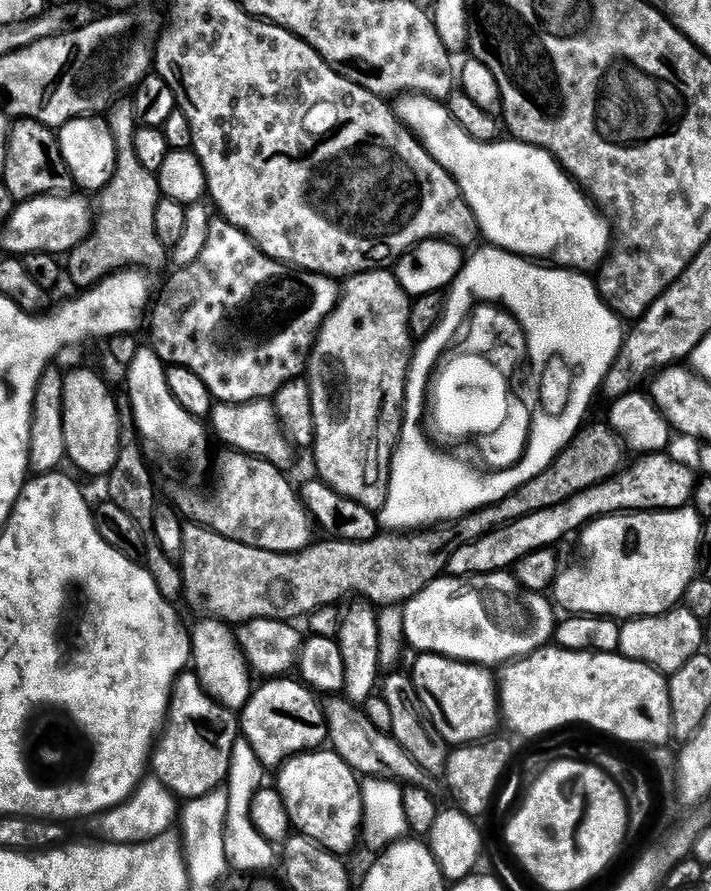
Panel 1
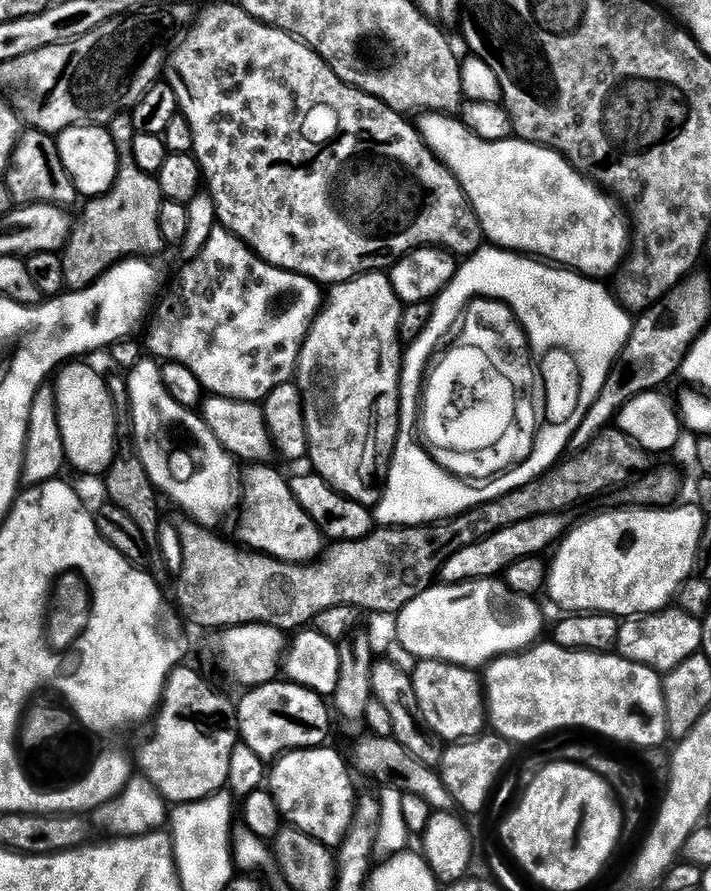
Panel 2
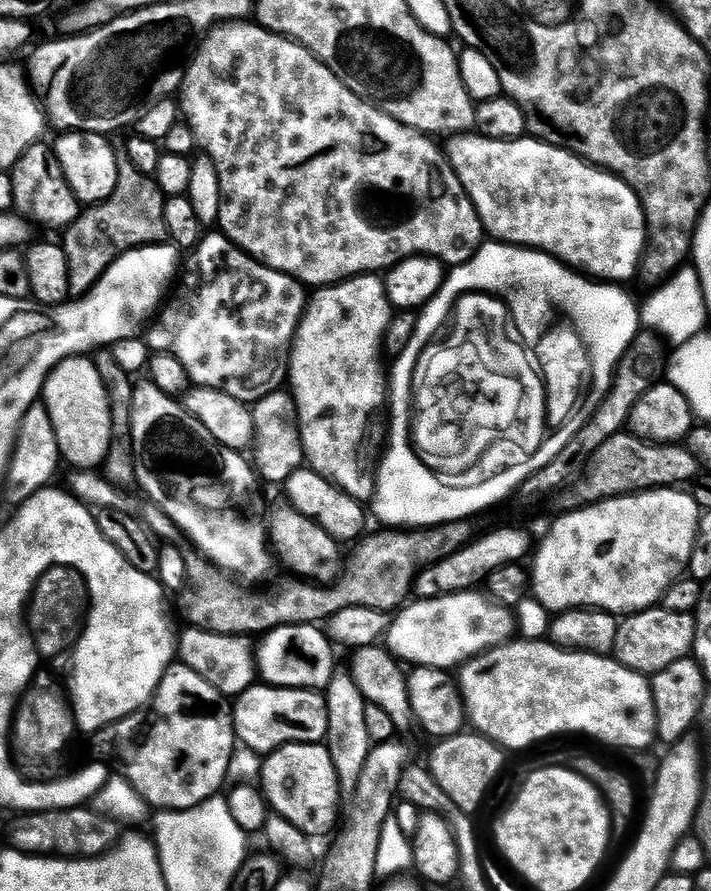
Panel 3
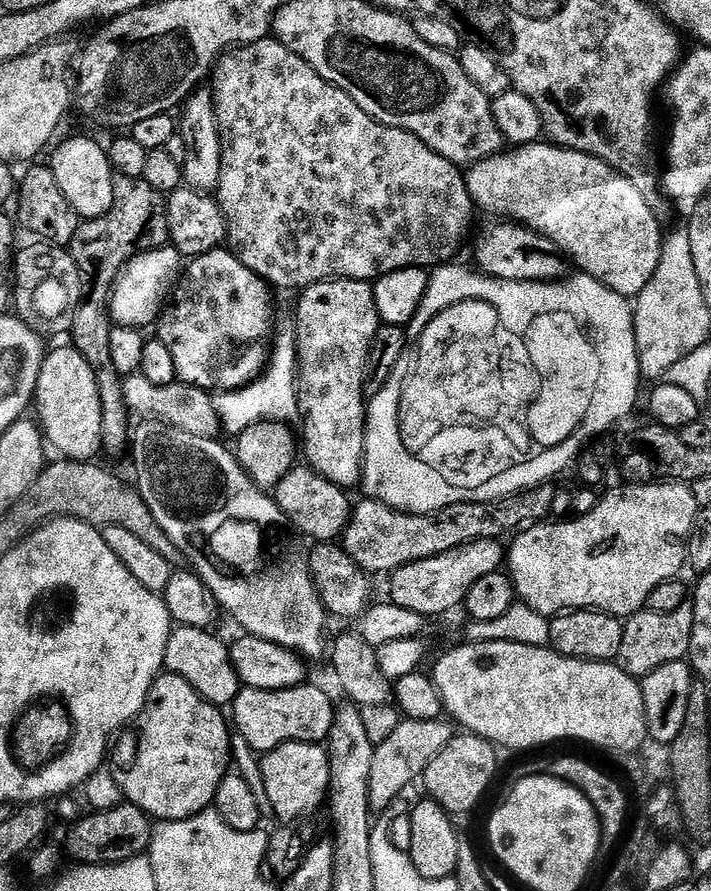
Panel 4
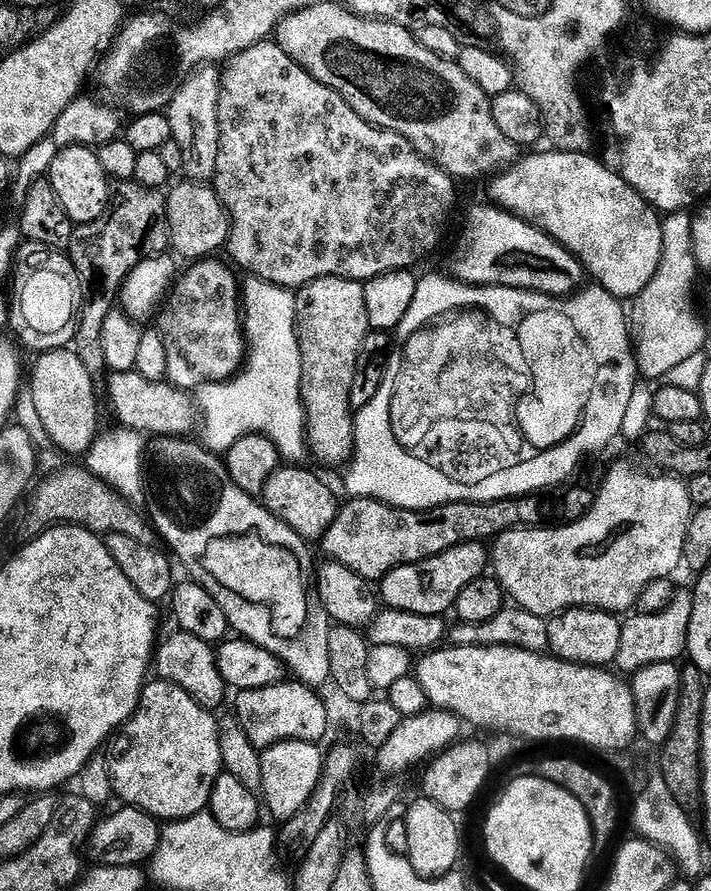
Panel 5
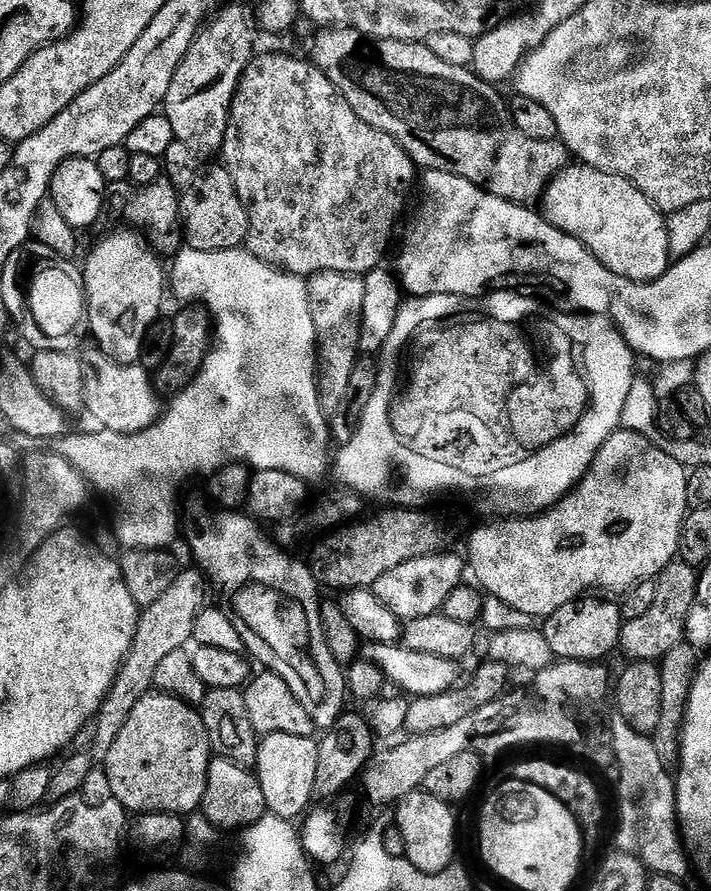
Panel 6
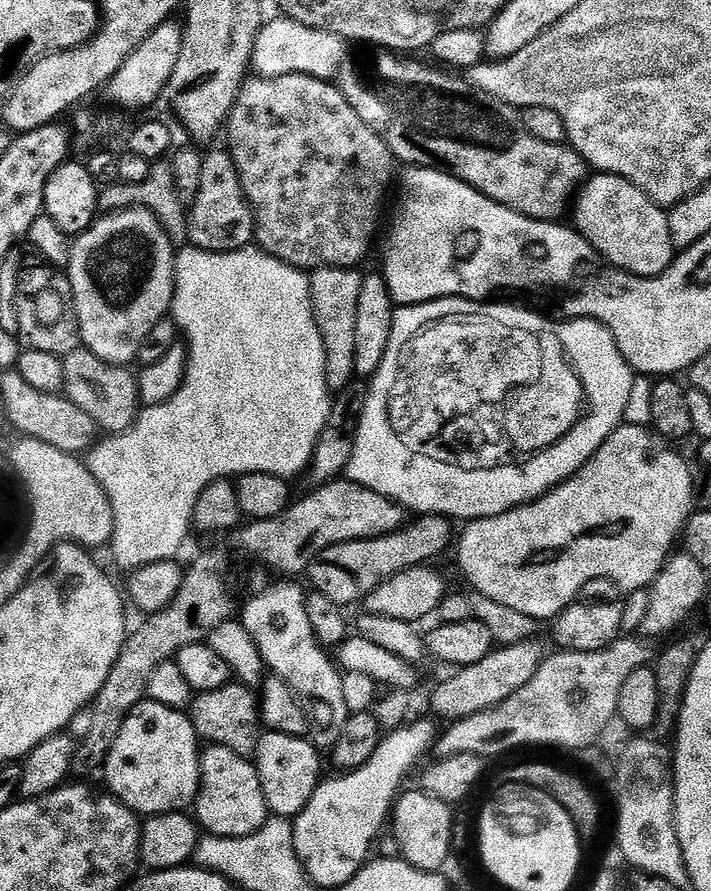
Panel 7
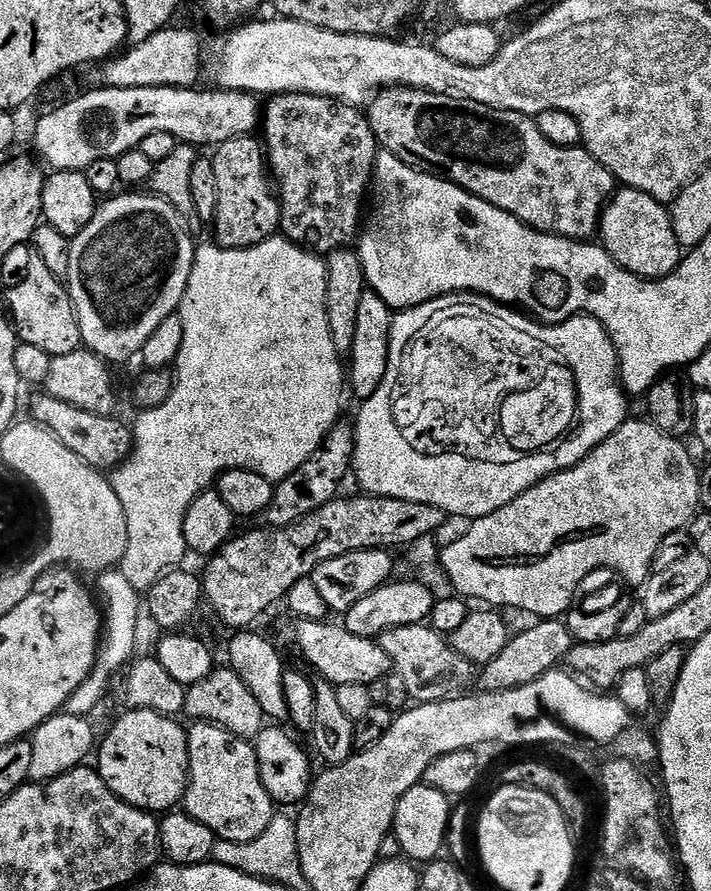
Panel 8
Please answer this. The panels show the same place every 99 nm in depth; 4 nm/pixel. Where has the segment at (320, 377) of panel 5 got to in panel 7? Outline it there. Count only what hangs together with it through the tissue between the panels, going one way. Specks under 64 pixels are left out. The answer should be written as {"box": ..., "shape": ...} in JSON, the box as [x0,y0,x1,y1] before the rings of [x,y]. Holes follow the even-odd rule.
{"box":[310,268,364,390],"shape":[[[317,268],[310,276],[312,313],[322,338],[328,387],[332,390],[347,388],[356,376],[354,329],[358,323],[358,294],[364,281],[364,276],[358,273],[356,268]]]}

